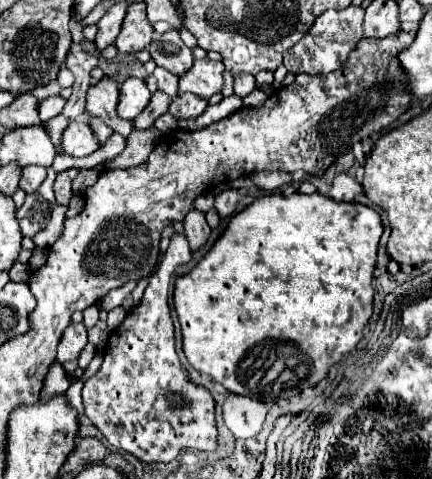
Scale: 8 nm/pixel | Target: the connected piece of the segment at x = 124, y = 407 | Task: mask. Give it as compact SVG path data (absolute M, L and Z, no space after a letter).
M172 234L170 246L156 274L150 278L140 304L132 308L126 320L110 334L100 370L86 380L82 390L84 416L90 420L90 424L94 424L114 448L136 456L140 462L170 462L184 448L216 450L214 398L204 386L198 386L188 378L186 368L178 360L174 348L174 326L172 326L172 316L168 306L170 280L174 280L180 264L188 264L190 258L192 254L186 236Z

